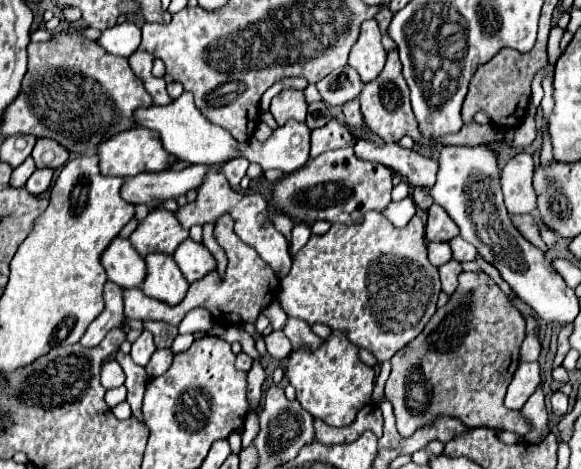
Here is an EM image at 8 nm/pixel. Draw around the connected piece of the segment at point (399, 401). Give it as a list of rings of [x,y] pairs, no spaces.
[[[461,273],[459,287],[449,299],[449,303],[431,317],[423,333],[411,341],[407,347],[397,351],[391,359],[393,371],[385,385],[385,399],[393,403],[397,429],[403,437],[411,437],[419,427],[429,425],[439,415],[459,417],[467,427],[489,427],[505,429],[519,435],[527,435],[531,425],[519,411],[505,407],[505,391],[513,379],[513,373],[519,365],[519,349],[525,339],[525,319],[519,309],[513,309],[511,321],[511,303],[497,283],[487,273]]]

